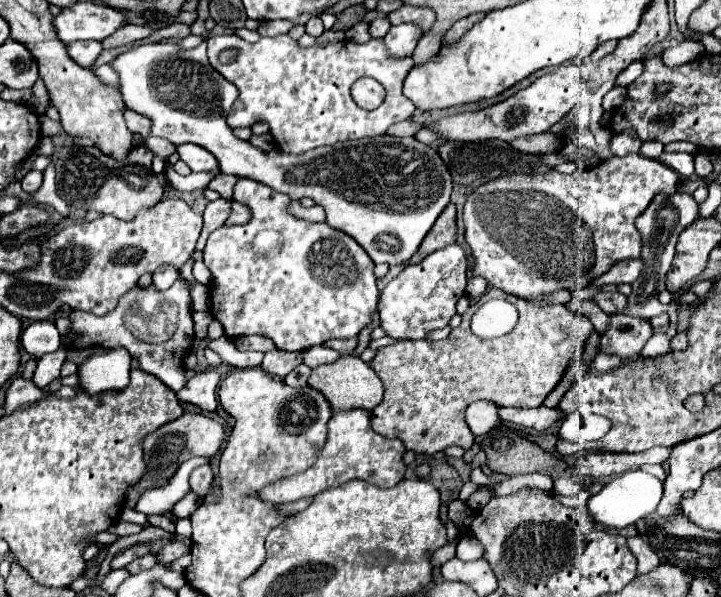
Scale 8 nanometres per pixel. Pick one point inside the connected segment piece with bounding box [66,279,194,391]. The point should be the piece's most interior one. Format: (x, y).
(167, 332)

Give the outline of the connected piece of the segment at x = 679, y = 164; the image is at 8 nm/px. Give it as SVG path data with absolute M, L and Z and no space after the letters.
M664 151L660 155L660 161L674 169L680 177L692 177L694 175L694 157L690 153L668 153Z

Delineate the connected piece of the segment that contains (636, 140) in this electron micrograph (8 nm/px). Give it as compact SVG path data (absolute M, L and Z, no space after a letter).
M624 131L624 133L610 137L610 151L614 155L620 155L620 157L638 151L640 145L642 145L640 137L636 137L636 133L632 133L632 131Z

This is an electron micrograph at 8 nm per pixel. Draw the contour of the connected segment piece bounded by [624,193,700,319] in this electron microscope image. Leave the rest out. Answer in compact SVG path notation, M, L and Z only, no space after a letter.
M676 193L672 197L660 197L656 195L656 199L652 201L650 209L644 211L642 217L638 217L638 231L644 237L644 249L642 249L642 259L646 269L642 271L642 275L632 283L632 295L628 297L628 307L624 311L624 315L632 315L632 317L640 317L640 319L652 319L656 315L662 313L670 313L670 317L674 319L678 307L670 307L670 305L662 305L658 301L658 293L664 291L664 277L672 265L674 259L674 247L678 241L678 233L684 231L684 227L688 227L694 219L700 217L700 205L694 201L694 197L690 193Z

